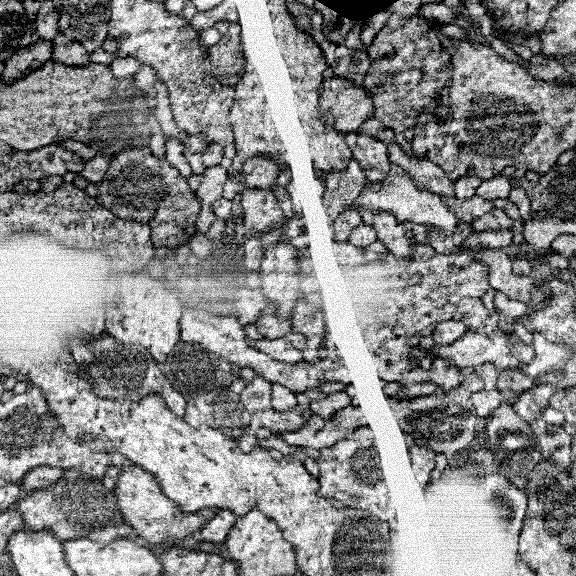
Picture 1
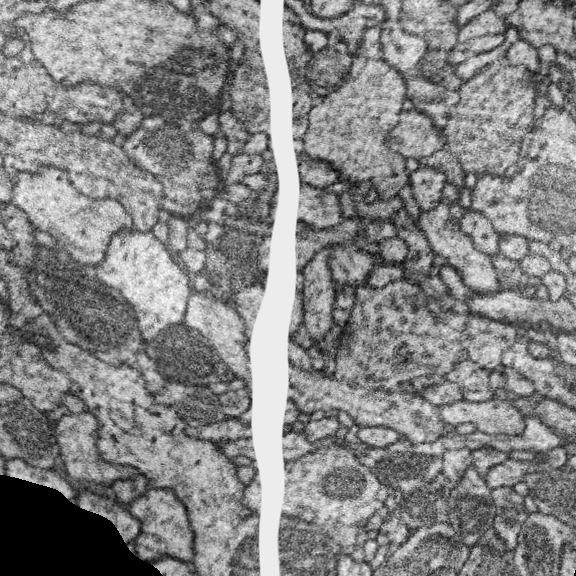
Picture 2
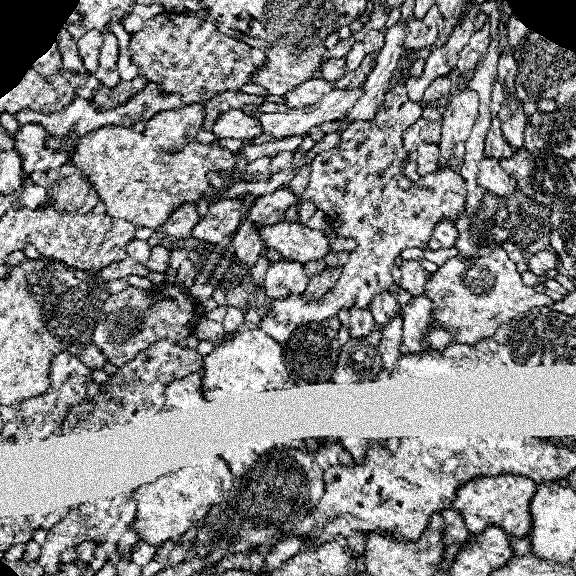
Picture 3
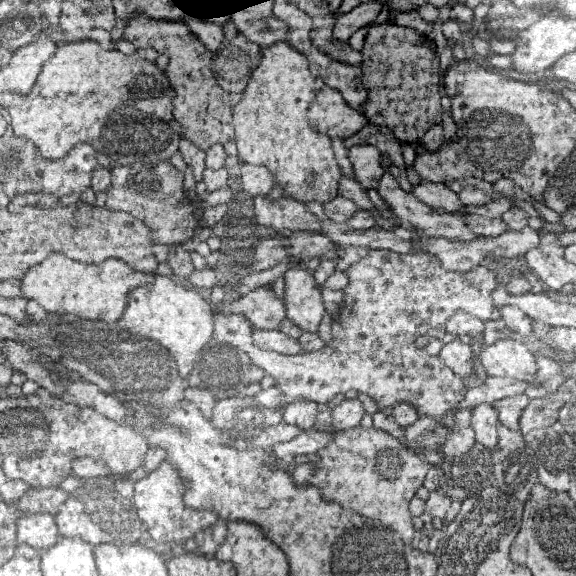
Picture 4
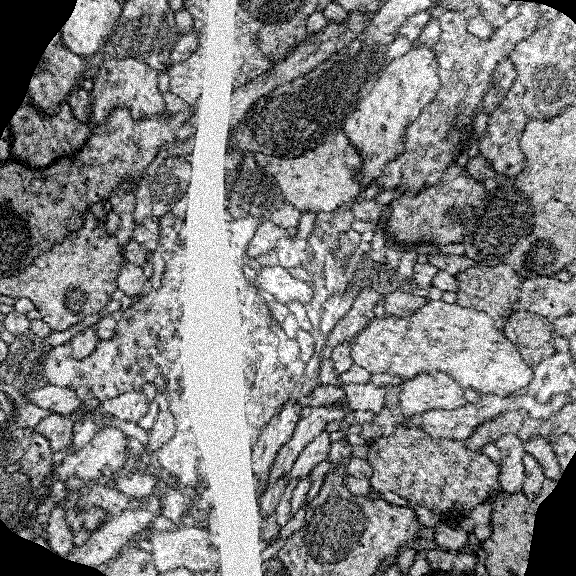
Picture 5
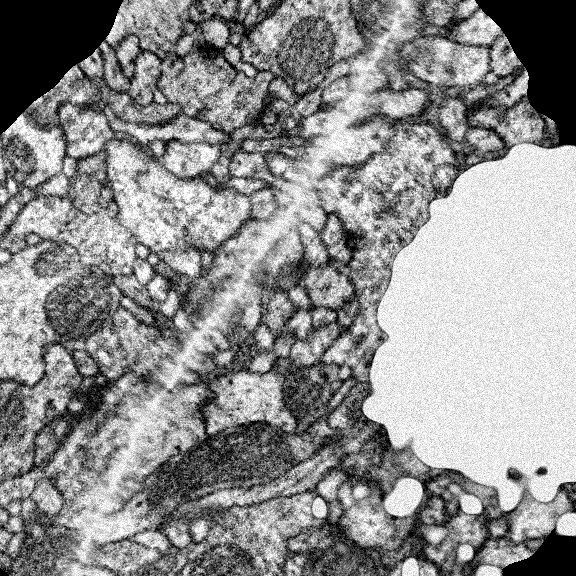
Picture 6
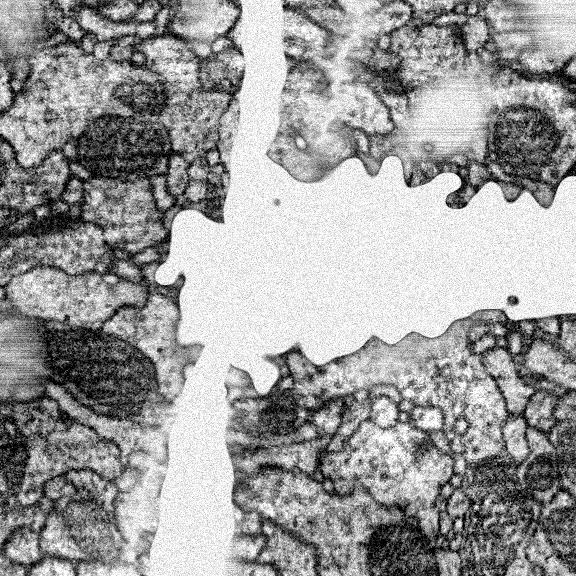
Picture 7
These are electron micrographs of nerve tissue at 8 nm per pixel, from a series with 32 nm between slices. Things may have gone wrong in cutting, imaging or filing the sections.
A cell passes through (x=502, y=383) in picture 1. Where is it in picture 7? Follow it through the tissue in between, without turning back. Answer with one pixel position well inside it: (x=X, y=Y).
(x=540, y=410)

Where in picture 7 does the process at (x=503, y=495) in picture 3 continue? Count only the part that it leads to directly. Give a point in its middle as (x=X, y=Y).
(x=298, y=569)

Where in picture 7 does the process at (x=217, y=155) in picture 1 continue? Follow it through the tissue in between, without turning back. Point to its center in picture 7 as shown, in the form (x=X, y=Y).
(x=199, y=171)

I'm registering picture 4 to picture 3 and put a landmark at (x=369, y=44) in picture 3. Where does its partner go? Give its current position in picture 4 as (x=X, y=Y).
(x=511, y=214)

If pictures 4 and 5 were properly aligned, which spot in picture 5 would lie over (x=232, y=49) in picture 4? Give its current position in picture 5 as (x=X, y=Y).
(x=546, y=337)

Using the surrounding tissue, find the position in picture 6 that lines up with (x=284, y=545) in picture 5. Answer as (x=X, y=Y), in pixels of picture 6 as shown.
(x=357, y=52)

